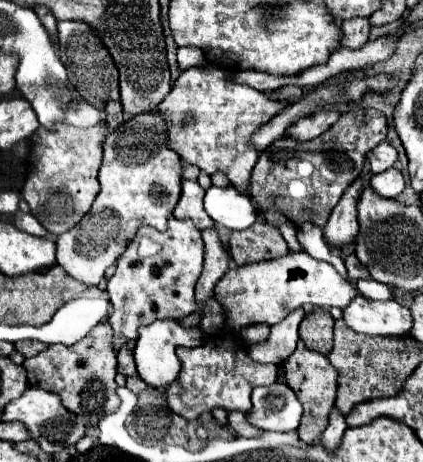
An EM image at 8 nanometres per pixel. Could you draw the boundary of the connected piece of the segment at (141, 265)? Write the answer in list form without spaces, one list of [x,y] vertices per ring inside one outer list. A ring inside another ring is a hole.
[[[170,217],[168,231],[160,233],[154,227],[140,227],[128,249],[122,253],[122,257],[116,263],[114,277],[108,279],[108,295],[112,301],[112,315],[108,317],[112,329],[114,329],[114,349],[118,351],[126,341],[138,337],[138,327],[150,325],[156,319],[184,319],[186,315],[196,311],[196,299],[194,299],[194,285],[200,277],[204,261],[204,243],[200,229],[190,219],[176,219]]]

